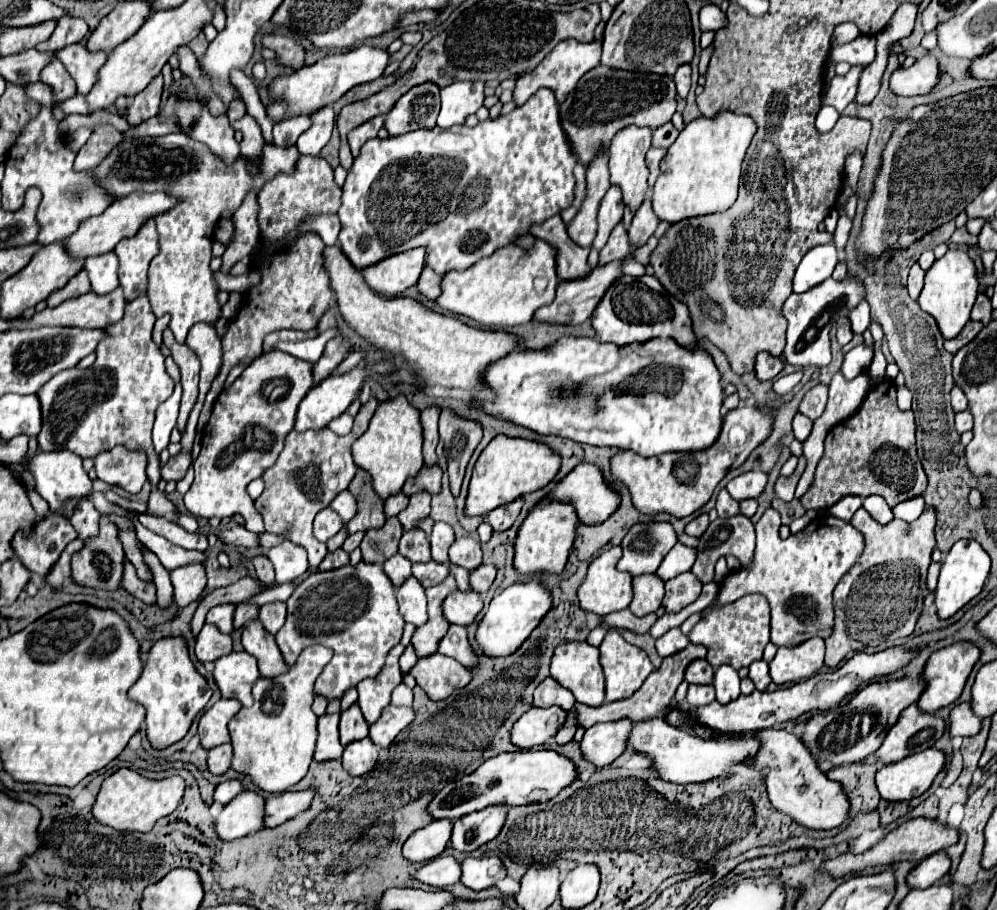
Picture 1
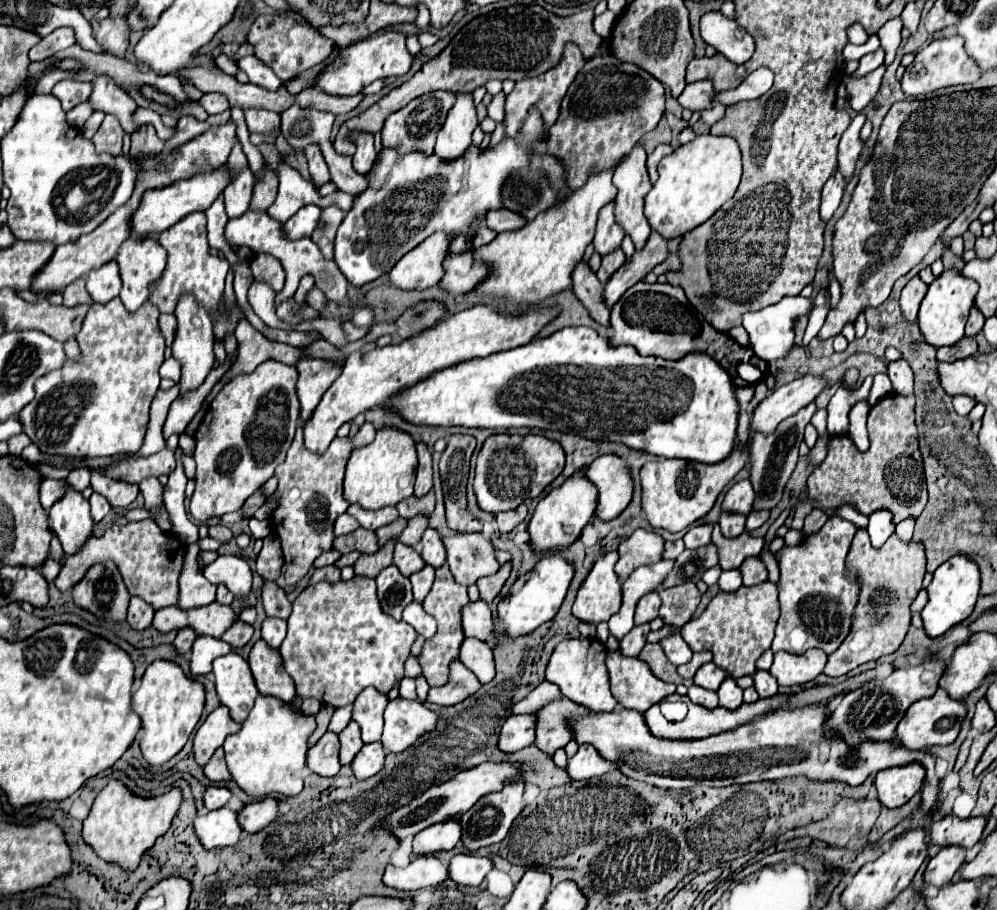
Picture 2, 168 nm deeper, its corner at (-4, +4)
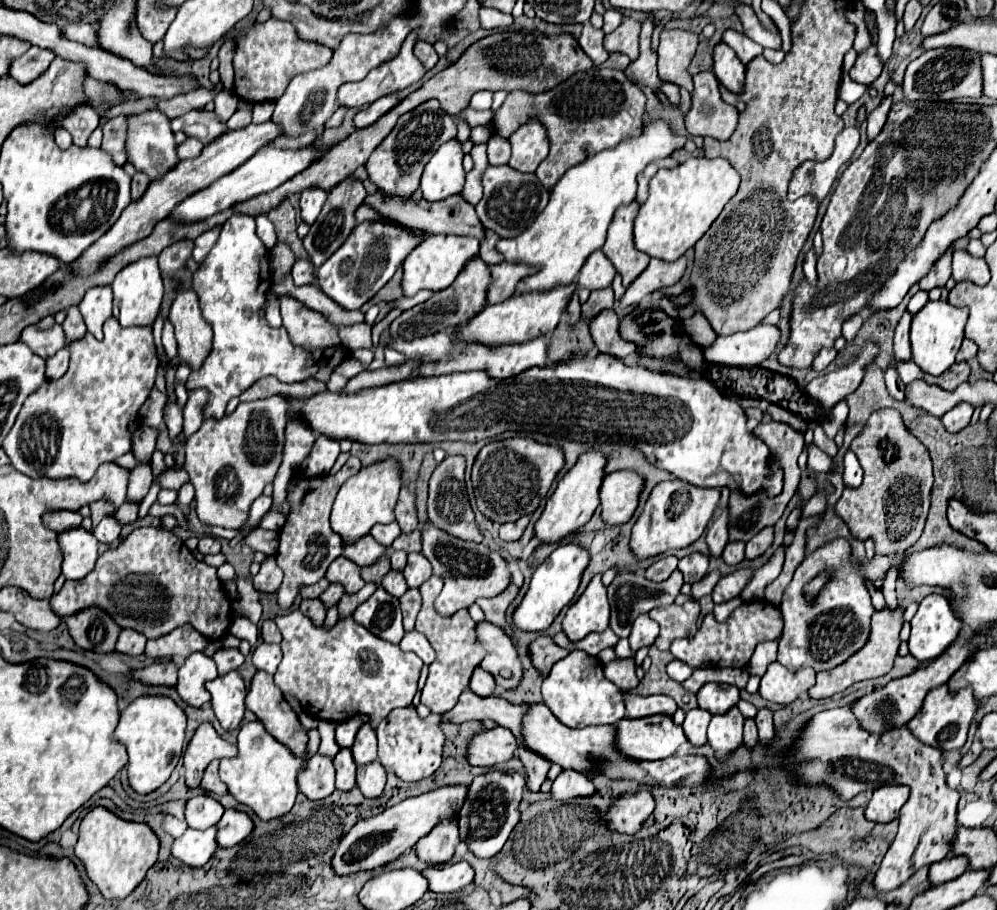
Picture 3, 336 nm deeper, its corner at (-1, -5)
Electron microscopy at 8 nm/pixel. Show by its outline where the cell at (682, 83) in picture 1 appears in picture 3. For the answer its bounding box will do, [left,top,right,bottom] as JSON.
[686,74,738,140]

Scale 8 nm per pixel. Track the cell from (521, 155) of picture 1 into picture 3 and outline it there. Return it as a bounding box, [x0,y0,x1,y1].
[318,222,424,310]

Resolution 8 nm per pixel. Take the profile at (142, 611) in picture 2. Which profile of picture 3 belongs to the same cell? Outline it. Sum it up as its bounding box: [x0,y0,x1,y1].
[116,630,146,656]

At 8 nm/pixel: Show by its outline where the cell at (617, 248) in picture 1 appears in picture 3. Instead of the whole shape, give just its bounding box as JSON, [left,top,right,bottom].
[582,288,614,322]

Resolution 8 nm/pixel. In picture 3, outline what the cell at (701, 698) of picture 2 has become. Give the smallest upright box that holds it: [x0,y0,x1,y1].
[682,708,710,746]

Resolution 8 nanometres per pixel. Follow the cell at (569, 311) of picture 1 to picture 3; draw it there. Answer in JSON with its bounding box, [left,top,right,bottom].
[620,256,688,310]

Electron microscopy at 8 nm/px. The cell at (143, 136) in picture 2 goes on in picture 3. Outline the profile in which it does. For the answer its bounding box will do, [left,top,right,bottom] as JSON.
[132,172,150,200]

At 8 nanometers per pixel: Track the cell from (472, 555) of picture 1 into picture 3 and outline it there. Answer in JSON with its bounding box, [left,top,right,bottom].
[420,522,510,616]

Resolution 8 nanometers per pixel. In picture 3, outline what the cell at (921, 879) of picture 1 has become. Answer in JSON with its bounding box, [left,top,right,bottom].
[930,856,968,886]

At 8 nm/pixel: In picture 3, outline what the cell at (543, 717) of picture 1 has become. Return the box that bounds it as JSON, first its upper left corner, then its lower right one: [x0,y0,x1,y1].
[466,726,516,768]

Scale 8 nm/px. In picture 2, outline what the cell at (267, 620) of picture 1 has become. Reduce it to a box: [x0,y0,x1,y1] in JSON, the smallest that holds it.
[261,617,287,649]

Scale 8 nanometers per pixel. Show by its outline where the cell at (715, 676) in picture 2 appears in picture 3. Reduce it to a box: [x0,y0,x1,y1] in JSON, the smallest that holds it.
[698,684,740,714]

